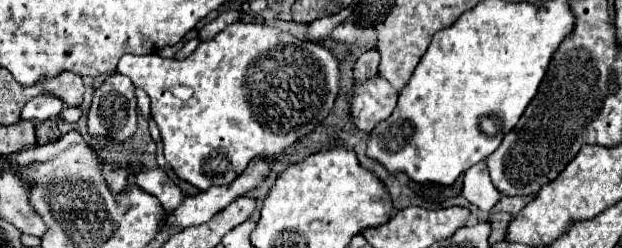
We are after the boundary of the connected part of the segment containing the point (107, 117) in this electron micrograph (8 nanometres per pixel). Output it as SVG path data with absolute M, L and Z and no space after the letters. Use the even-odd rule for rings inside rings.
M116 72L116 74L108 76L102 82L102 86L96 88L92 94L92 106L88 112L88 132L92 136L96 136L102 144L106 138L114 138L114 140L124 142L136 130L136 116L138 116L138 106L136 106L134 86L128 76L122 76Z

